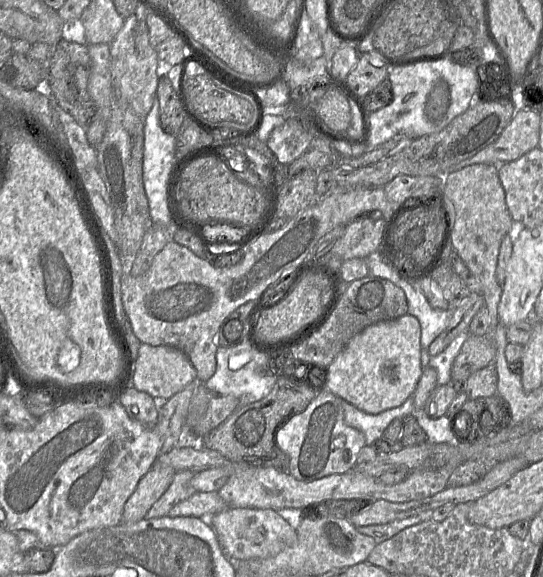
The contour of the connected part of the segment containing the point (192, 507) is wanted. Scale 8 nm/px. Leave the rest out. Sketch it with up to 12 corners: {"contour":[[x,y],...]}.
{"contour":[[195,492],[170,510],[171,517],[211,515],[228,505],[219,493]]}

